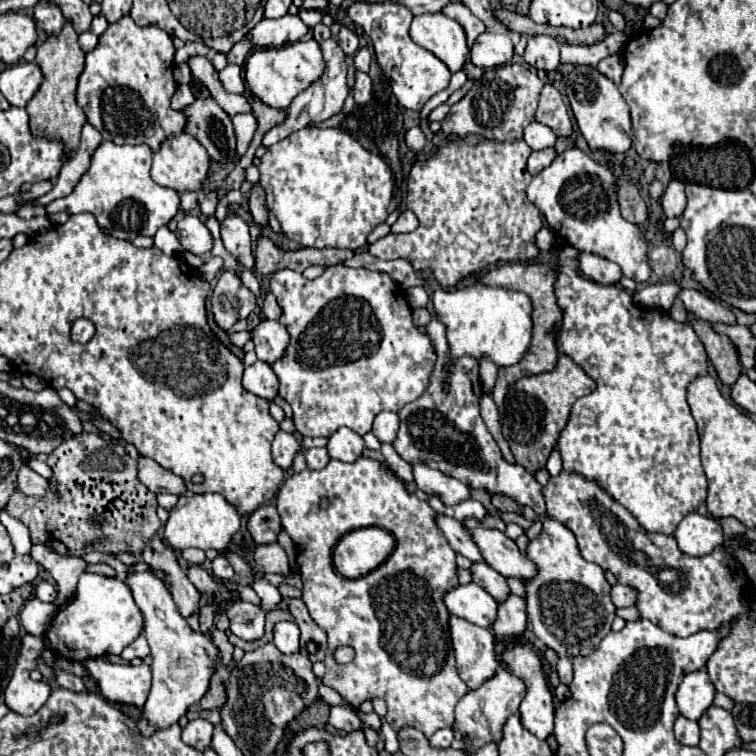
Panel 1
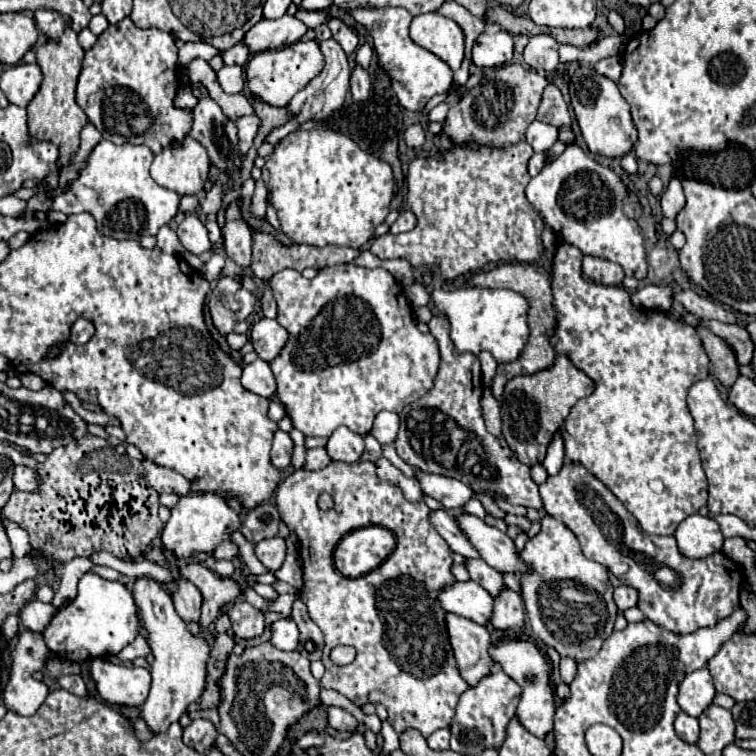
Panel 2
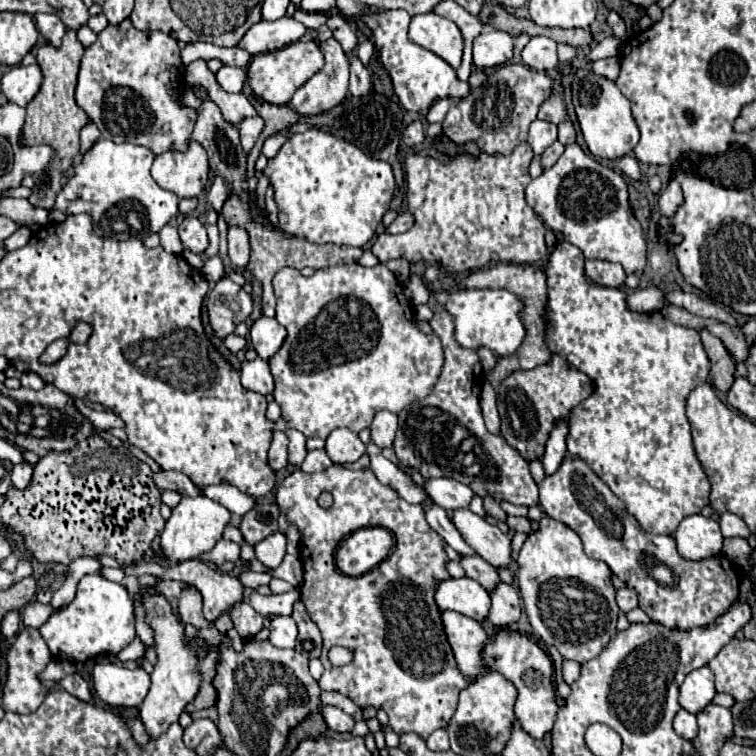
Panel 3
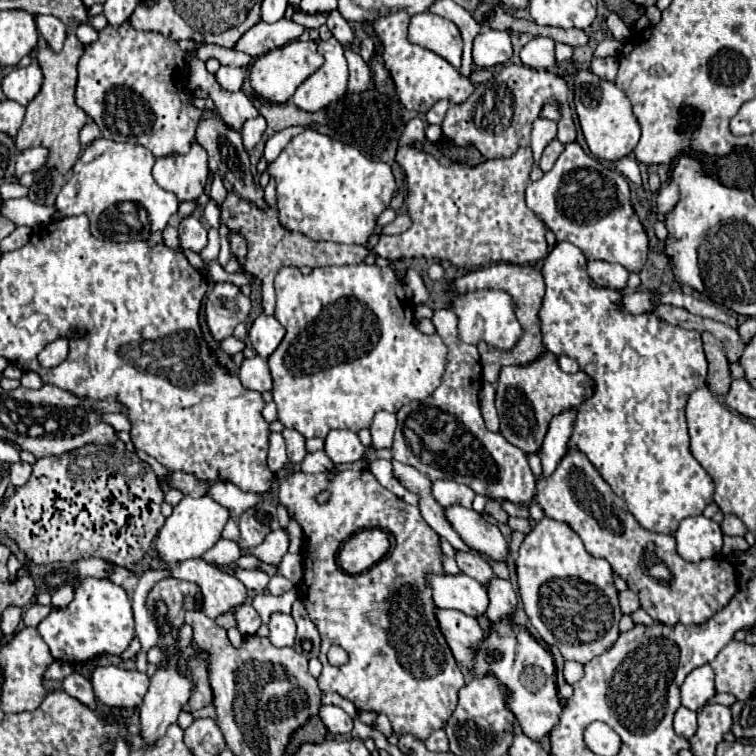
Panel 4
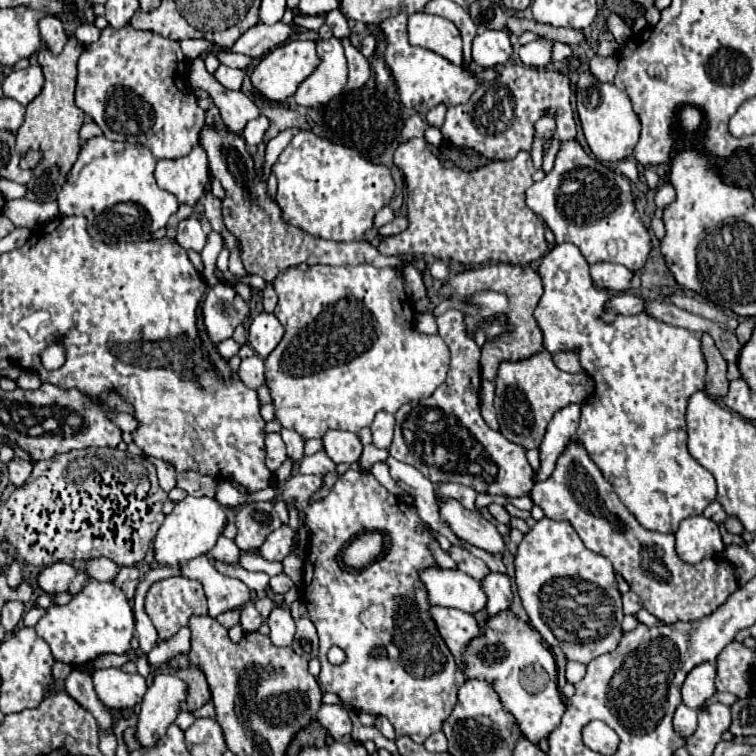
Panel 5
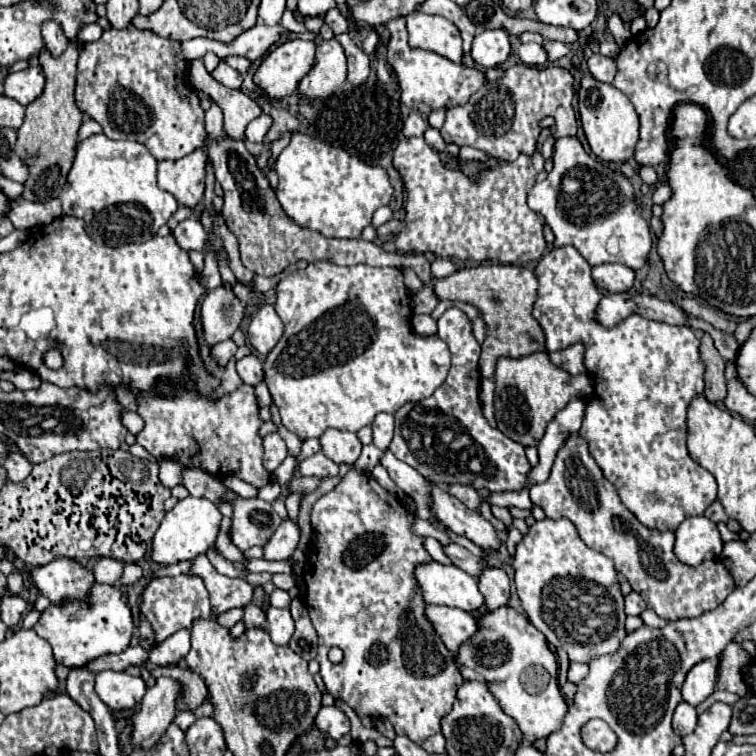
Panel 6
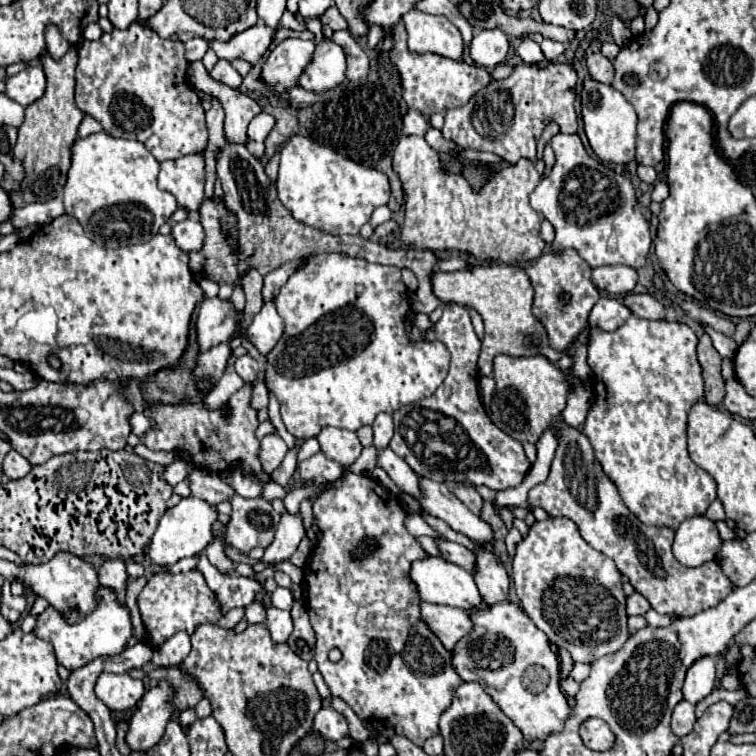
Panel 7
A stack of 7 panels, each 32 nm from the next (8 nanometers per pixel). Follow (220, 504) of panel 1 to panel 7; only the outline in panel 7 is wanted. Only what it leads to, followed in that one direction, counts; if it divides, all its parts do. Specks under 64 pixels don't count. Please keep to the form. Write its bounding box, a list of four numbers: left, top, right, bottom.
[148,498,216,566]

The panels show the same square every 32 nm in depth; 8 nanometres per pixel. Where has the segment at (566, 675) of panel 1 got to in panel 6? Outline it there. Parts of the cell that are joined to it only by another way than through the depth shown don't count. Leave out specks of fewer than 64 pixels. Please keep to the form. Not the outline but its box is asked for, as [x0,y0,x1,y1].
[568,662,588,682]

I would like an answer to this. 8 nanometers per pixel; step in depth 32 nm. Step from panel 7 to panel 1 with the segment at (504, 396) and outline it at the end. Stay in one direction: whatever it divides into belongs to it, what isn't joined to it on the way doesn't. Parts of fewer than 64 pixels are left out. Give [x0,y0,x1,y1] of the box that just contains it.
[502,356,596,472]

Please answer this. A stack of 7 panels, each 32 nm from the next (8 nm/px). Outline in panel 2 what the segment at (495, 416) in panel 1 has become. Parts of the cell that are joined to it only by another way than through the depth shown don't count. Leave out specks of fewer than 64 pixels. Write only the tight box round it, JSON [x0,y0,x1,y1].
[480,386,502,440]

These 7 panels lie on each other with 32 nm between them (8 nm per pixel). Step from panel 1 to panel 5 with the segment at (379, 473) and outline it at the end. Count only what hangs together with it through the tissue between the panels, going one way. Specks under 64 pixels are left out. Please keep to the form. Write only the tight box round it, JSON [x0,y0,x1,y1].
[282,468,466,744]

